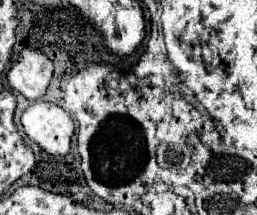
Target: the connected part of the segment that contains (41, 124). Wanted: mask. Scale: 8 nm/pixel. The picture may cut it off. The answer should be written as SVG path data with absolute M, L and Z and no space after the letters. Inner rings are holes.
M35 100L21 114L25 134L45 152L67 154L73 136L73 118L57 104Z

